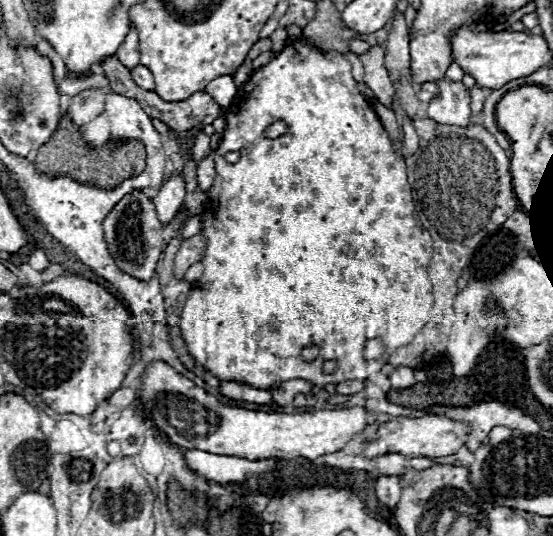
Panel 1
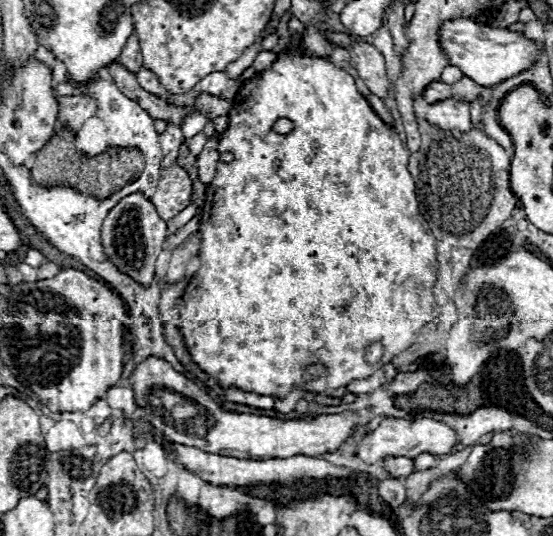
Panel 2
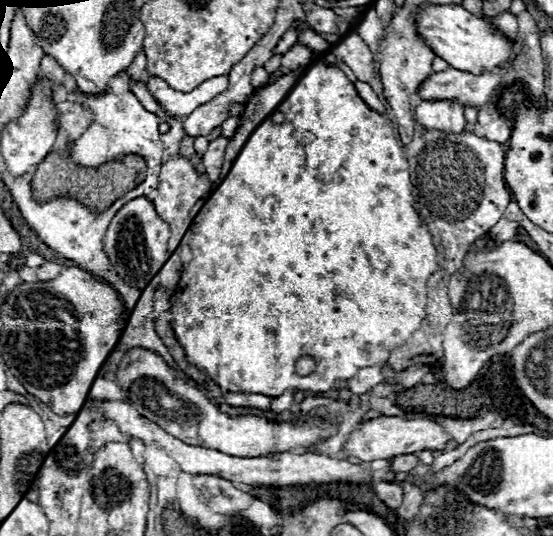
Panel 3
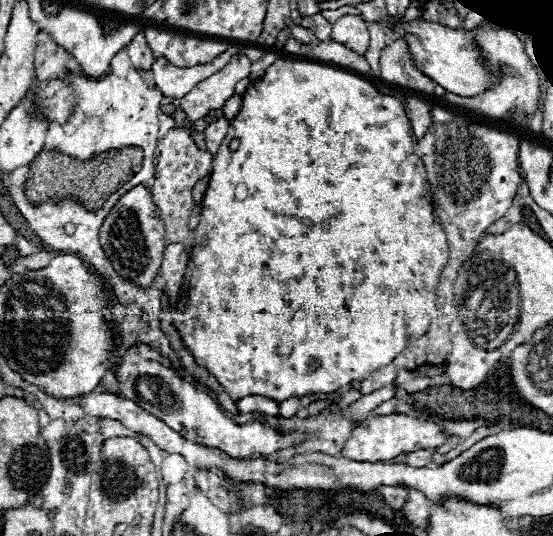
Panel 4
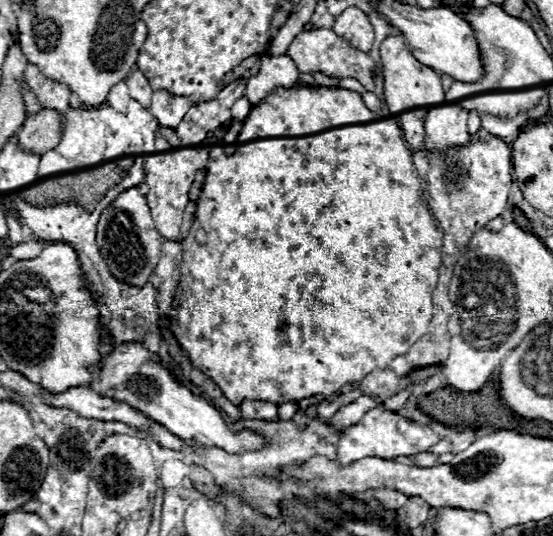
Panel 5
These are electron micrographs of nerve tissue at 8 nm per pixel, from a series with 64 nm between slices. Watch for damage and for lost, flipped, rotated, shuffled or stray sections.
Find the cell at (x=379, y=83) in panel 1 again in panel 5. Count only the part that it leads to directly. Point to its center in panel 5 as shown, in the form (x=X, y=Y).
(x=316, y=51)

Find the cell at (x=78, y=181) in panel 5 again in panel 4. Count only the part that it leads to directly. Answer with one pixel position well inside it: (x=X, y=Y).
(x=93, y=182)

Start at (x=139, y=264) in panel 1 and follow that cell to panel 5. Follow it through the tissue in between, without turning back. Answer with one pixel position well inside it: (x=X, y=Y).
(x=129, y=243)

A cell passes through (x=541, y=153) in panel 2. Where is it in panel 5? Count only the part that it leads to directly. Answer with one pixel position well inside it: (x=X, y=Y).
(x=546, y=163)

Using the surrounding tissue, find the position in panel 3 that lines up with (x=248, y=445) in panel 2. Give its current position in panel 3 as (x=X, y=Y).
(x=242, y=440)

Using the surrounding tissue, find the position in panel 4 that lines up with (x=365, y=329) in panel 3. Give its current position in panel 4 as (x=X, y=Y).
(x=374, y=328)

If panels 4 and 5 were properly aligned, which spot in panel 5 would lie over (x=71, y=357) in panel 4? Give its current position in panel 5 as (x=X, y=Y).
(x=67, y=355)

